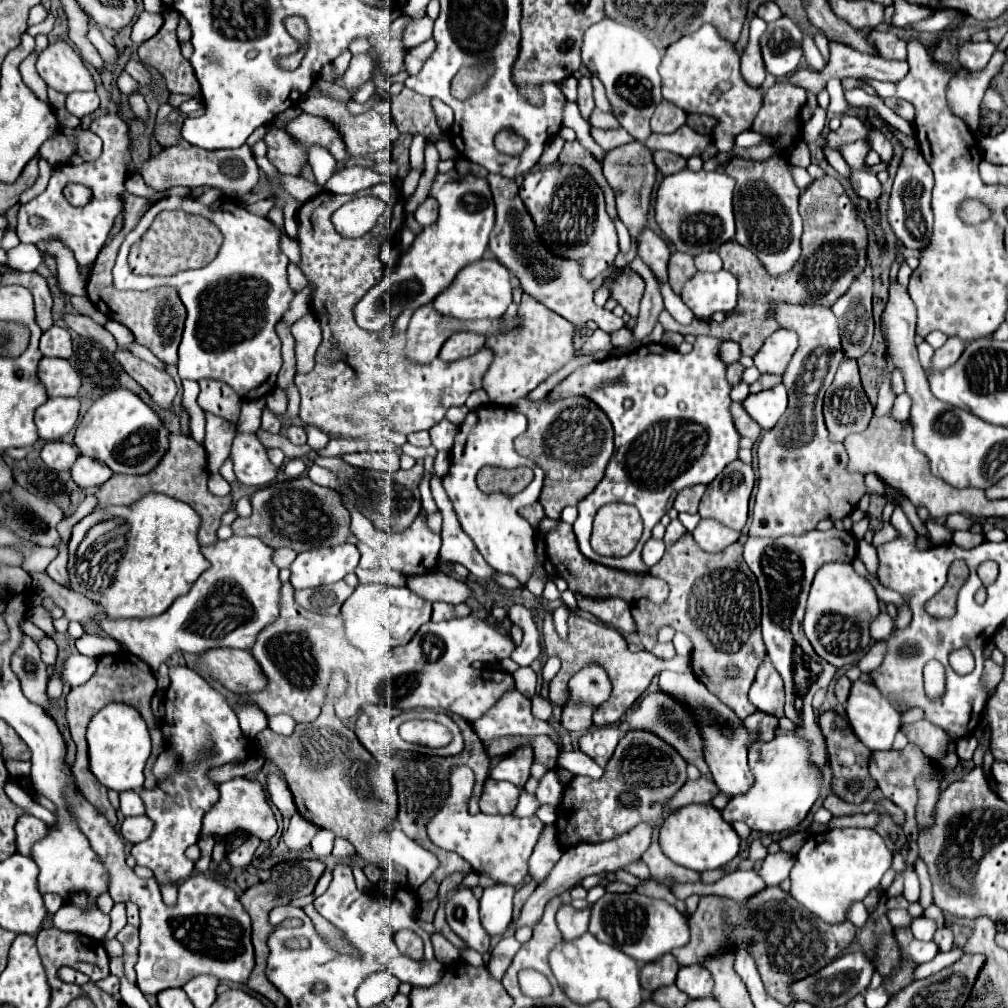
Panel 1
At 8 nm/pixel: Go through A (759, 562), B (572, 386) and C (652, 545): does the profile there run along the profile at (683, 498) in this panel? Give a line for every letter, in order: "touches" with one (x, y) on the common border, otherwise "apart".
A: apart
B: touches (686, 487)
C: apart

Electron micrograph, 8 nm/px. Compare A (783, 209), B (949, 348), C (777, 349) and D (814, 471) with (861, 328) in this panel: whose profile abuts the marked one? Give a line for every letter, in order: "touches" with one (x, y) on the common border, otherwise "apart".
A: apart
B: apart
C: apart
D: touches (838, 331)

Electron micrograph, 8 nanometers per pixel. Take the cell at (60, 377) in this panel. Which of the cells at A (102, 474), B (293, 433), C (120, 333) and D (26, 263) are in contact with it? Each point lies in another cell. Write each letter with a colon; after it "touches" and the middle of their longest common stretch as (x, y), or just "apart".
A: apart
B: apart
C: apart
D: apart

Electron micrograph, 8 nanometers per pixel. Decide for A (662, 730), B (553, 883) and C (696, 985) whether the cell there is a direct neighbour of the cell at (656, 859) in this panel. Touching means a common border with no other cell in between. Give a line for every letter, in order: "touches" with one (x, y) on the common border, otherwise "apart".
A: apart
B: touches (647, 848)
C: apart

